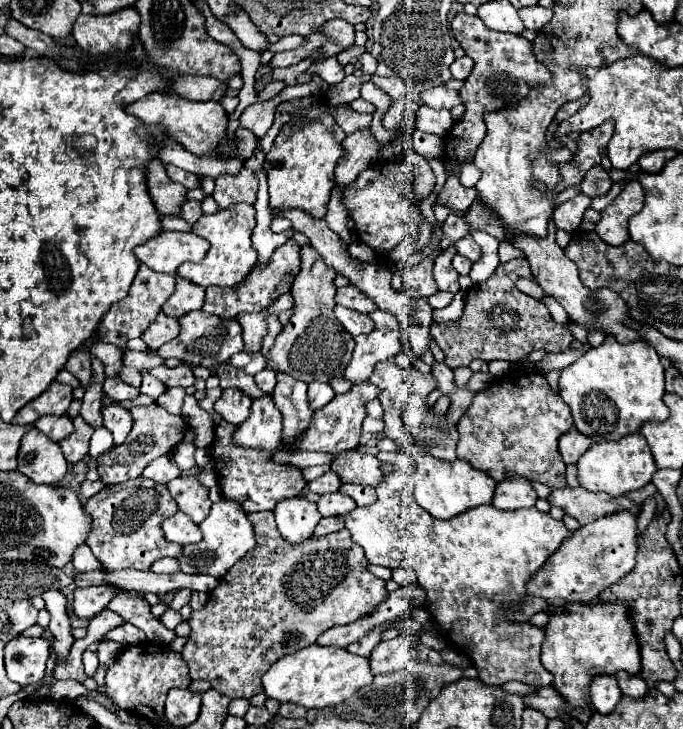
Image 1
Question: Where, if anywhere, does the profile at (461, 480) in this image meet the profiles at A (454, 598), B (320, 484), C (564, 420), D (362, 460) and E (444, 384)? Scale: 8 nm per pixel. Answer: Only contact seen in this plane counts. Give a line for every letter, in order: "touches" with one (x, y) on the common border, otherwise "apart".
A: touches (430, 513)
B: apart
C: touches (479, 469)
D: apart
E: apart

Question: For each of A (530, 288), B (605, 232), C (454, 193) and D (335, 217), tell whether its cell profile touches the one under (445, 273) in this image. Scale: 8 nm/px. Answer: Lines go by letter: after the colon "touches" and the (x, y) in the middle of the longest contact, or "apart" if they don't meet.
A: apart
B: apart
C: apart
D: apart

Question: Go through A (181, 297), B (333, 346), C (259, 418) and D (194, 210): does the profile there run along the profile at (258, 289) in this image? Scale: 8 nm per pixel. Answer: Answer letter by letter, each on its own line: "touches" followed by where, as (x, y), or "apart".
A: touches (204, 297)
B: touches (300, 261)
C: apart
D: apart

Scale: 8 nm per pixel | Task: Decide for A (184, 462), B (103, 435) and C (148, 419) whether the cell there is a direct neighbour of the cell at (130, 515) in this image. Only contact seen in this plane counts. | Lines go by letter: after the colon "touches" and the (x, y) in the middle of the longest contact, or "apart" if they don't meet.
A: apart
B: apart
C: touches (124, 481)

